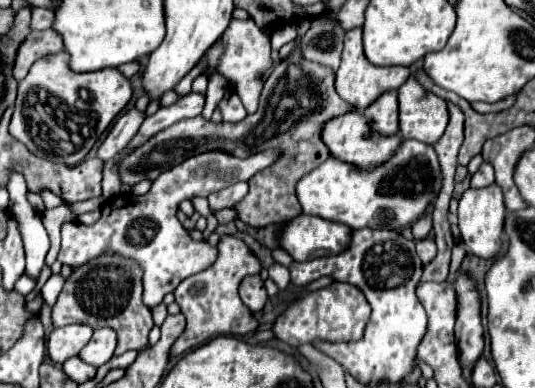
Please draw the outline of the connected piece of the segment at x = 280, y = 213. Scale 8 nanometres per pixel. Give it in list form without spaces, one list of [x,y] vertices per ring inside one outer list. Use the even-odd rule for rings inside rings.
[[[301,38],[295,40],[291,58],[281,60],[267,76],[261,92],[259,110],[253,116],[247,116],[237,124],[213,124],[203,116],[177,122],[155,134],[149,142],[145,142],[139,150],[135,150],[121,162],[121,182],[127,186],[135,186],[145,178],[155,180],[163,170],[169,170],[195,154],[211,150],[221,150],[237,158],[247,158],[263,148],[279,148],[283,150],[283,156],[271,168],[249,178],[249,194],[235,204],[237,218],[249,226],[261,228],[287,222],[301,214],[301,206],[295,194],[295,182],[299,182],[299,178],[311,168],[317,168],[321,162],[325,162],[327,156],[331,156],[325,142],[321,140],[323,124],[355,108],[335,92],[335,72],[327,66],[321,66],[319,62],[305,60],[303,54],[297,52],[297,46],[301,46]]]

